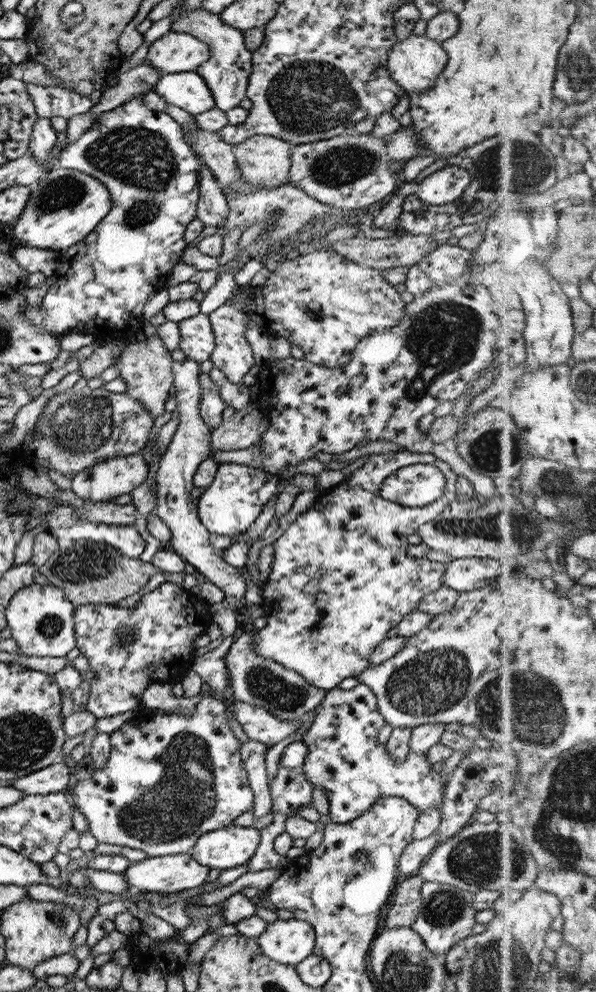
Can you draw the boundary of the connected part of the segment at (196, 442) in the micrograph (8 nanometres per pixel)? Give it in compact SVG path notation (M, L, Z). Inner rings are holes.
M191 359L172 361L171 378L175 387L178 425L169 444L161 455L156 472L156 508L153 512L169 528L170 539L166 547L201 573L206 580L212 582L224 596L233 596L242 601L245 594L245 580L237 567L225 563L221 552L214 549L208 542L208 531L200 524L196 513L196 504L189 498L191 477L201 459L207 459L210 454L210 430L204 420L198 415L197 403L202 389L198 384L199 365Z

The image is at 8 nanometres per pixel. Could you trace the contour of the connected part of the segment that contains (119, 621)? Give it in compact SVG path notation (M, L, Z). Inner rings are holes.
M164 581L155 589L143 594L136 602L133 608L116 607L113 605L101 604L81 604L75 606L73 609L74 635L77 650L88 660L89 671L92 672L93 677L90 679L88 699L86 702L86 710L91 713L91 716L96 719L114 716L114 714L121 714L127 710L135 709L140 704L142 692L154 682L170 684L177 680L177 678L184 675L190 668L191 656L194 656L193 650L195 646L204 639L204 633L207 627L212 623L208 611L209 605L206 604L198 595L193 595L189 590L177 587L175 584Z

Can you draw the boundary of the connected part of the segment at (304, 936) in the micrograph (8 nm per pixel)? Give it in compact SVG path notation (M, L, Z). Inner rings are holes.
M277 919L256 938L263 956L279 964L293 965L312 954L314 932L308 922Z

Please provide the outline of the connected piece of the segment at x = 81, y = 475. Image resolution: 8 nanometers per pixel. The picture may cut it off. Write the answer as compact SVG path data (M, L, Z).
M140 454L107 459L74 474L70 490L79 498L105 501L139 486L146 479L147 467Z

